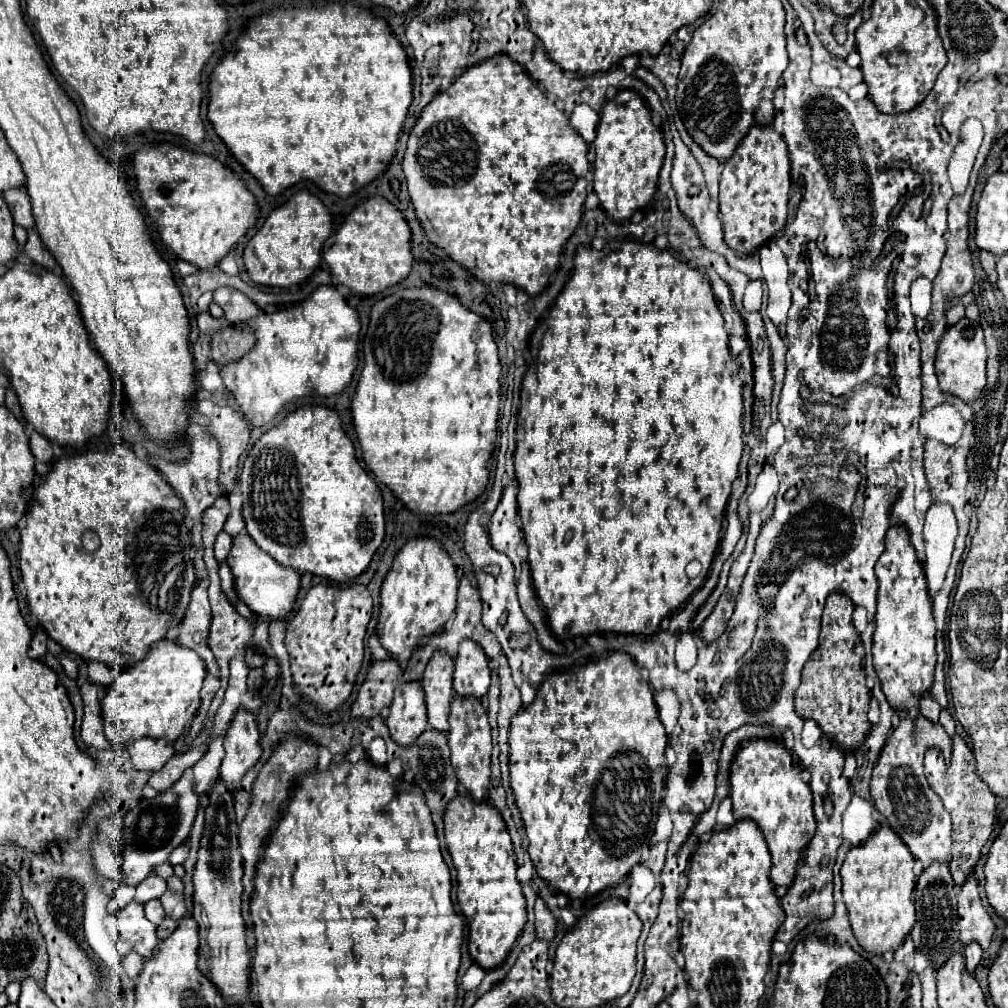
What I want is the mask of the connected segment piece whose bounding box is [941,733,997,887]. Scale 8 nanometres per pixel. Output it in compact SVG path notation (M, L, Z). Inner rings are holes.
M955 733L951 737L953 741L953 753L951 753L951 763L947 767L947 791L941 797L945 803L945 809L951 815L953 821L953 859L951 859L951 873L955 885L963 885L965 877L971 873L975 867L979 853L987 839L993 833L993 821L995 821L995 795L985 787L985 781L975 773L975 759L973 759L973 749Z

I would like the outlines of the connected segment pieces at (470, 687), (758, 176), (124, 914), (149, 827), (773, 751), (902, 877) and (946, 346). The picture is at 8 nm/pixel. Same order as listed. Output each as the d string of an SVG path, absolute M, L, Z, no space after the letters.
M463 639L453 673L453 689L457 695L473 695L481 699L489 689L489 673L487 655L473 643L473 639Z
M753 125L745 139L737 145L733 157L723 163L719 213L725 243L737 253L751 255L767 239L779 237L787 219L789 193L791 161L785 139L773 129L773 125Z
M131 901L127 907L119 909L116 915L121 935L131 943L133 951L137 951L141 957L149 957L153 953L153 947L159 943L155 935L155 925L147 921L143 913L143 905L137 901Z
M185 771L181 779L167 791L157 793L151 799L143 799L141 805L133 807L125 815L125 829L123 829L123 883L125 885L139 885L143 879L155 873L155 867L163 865L171 851L179 847L191 831L197 813L197 793L191 785L191 771Z
M749 739L731 761L729 783L735 819L753 819L759 825L773 861L771 881L777 887L789 887L801 851L815 835L813 795L809 785L803 781L803 769L779 739Z
M881 823L871 837L847 851L847 857L841 867L843 879L843 901L849 913L849 923L859 945L871 953L895 951L903 939L911 933L915 921L915 873L913 873L913 855L897 839L897 833L891 831L887 823Z
M963 317L955 325L949 325L937 345L935 373L937 373L941 391L959 397L965 403L971 403L973 399L977 399L985 387L985 361L987 361L987 347L983 339L983 327L977 321L973 321L973 327L971 327L969 317Z

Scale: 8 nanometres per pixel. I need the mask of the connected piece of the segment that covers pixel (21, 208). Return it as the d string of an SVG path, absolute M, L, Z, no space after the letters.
M11 187L9 191L3 193L5 195L5 201L13 213L13 219L15 223L23 225L25 229L33 227L35 221L33 221L33 213L31 213L31 201L29 201L29 195L25 191L25 187Z

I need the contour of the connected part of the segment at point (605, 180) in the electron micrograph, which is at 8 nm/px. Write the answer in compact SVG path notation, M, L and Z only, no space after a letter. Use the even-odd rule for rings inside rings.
M621 89L615 97L607 99L599 115L597 137L593 141L593 191L613 221L625 221L635 211L647 209L653 203L659 169L665 159L665 139L659 127L655 127L645 101L631 89Z

